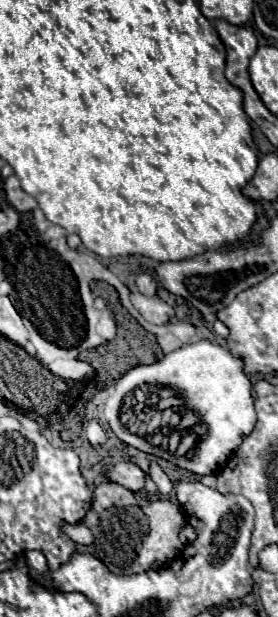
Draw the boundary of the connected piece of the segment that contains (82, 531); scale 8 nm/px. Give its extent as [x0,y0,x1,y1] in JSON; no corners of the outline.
[61,522,93,546]

